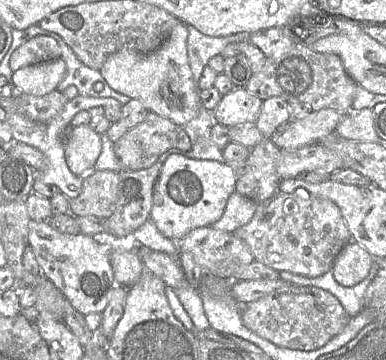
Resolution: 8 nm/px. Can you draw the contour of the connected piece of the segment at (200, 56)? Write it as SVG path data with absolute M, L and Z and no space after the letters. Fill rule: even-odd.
M188 27L188 58L193 79L199 89L199 80L209 60L221 55L225 47L231 43L240 43L248 40L248 34L213 37L201 33L195 27Z

